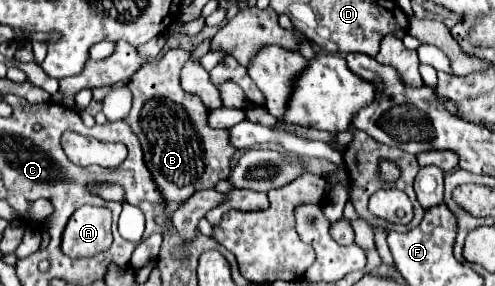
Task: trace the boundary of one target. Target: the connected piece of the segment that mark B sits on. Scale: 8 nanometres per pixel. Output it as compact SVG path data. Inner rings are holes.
M168 50L160 60L142 66L126 84L134 98L132 110L128 112L124 122L138 136L144 150L144 160L148 162L148 168L152 170L156 184L160 186L160 190L164 190L164 198L168 198L168 202L172 202L174 206L184 204L194 192L214 188L220 180L226 180L230 176L230 160L236 152L236 148L230 144L230 132L210 128L208 108L204 106L204 102L196 94L190 94L180 86L180 70L188 58L188 50Z

